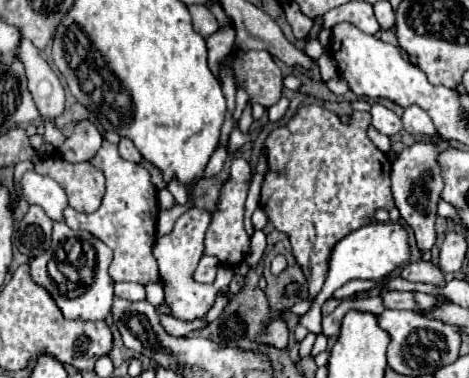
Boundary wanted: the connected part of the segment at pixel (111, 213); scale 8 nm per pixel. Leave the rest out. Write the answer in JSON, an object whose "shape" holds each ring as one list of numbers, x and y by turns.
{"shape":[[105,140,101,144,97,154,89,162,105,174,107,190,105,190,103,202,101,202,99,210,95,210,91,214,77,212,71,206,67,206,63,212,67,226,73,230,91,232,93,236,103,240,115,252,115,258,109,266,109,274,113,280,139,282,139,284,159,282,161,276,157,270,157,262,151,254,153,242,155,242,155,230,157,230,155,226,157,226,159,202,157,202,157,190,151,184,149,170,143,164,123,160,117,152,117,144,111,144,109,140]]}

